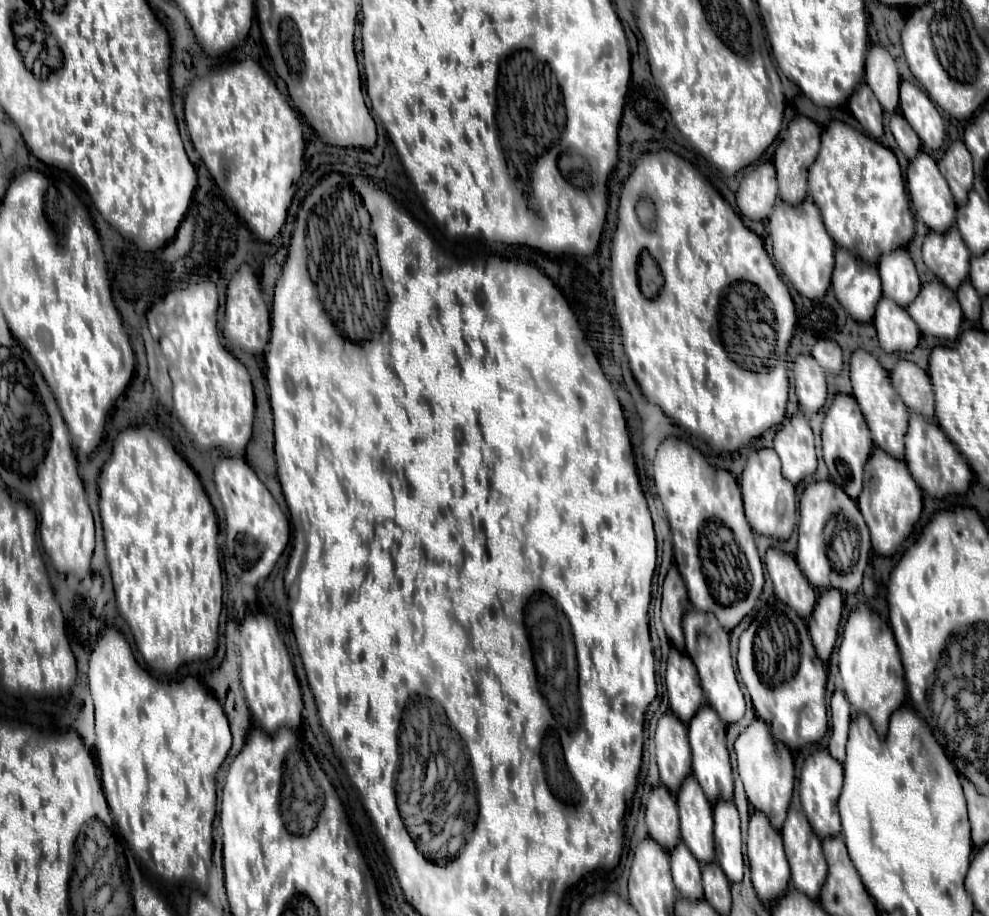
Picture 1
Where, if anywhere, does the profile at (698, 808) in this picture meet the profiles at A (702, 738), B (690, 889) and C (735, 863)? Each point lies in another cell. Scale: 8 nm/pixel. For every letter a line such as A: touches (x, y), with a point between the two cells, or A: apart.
A: touches (701, 790)
B: touches (691, 852)
C: touches (713, 832)

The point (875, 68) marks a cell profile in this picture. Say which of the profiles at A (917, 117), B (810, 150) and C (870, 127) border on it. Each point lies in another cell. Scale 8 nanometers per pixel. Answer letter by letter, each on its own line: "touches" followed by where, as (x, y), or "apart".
A: touches (898, 95)
B: apart
C: touches (876, 98)

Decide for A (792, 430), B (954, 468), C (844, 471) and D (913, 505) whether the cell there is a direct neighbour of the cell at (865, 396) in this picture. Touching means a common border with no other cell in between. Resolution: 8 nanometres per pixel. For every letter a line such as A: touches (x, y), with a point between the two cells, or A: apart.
A: apart
B: touches (904, 438)
C: touches (863, 417)
D: touches (888, 453)

